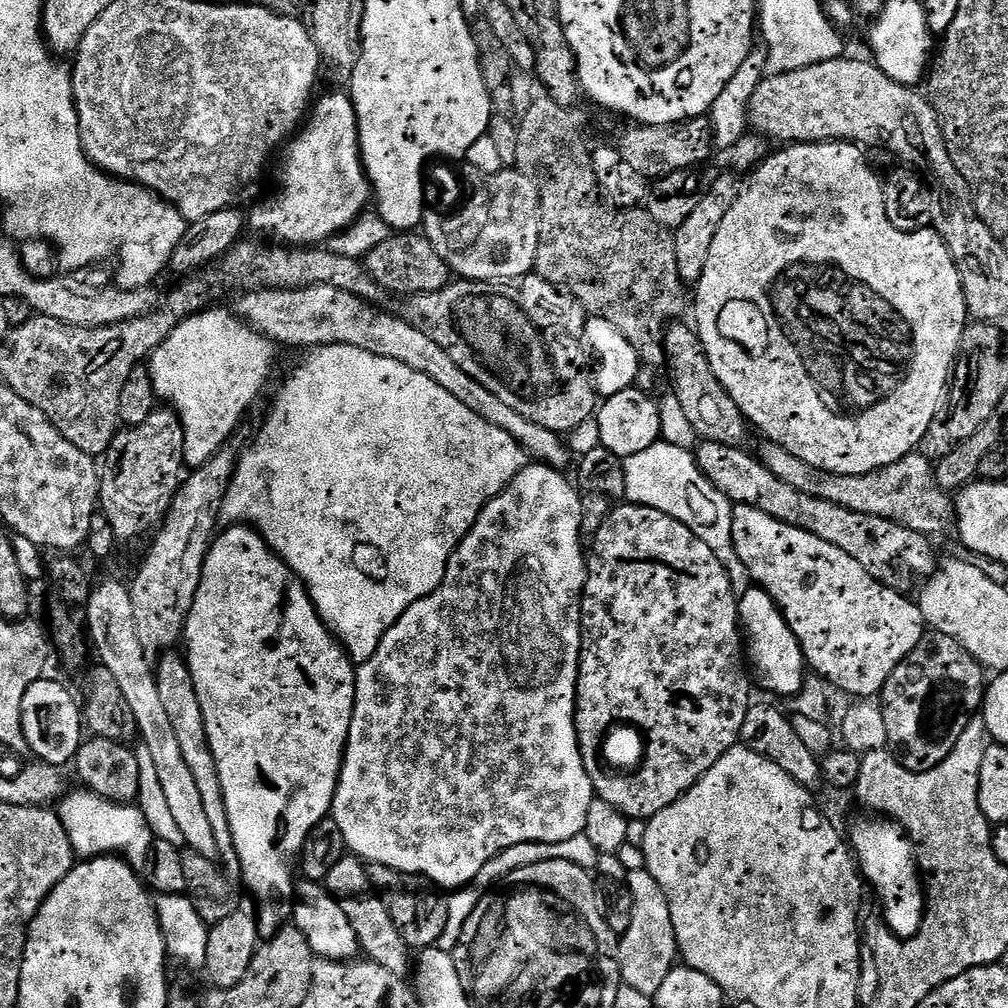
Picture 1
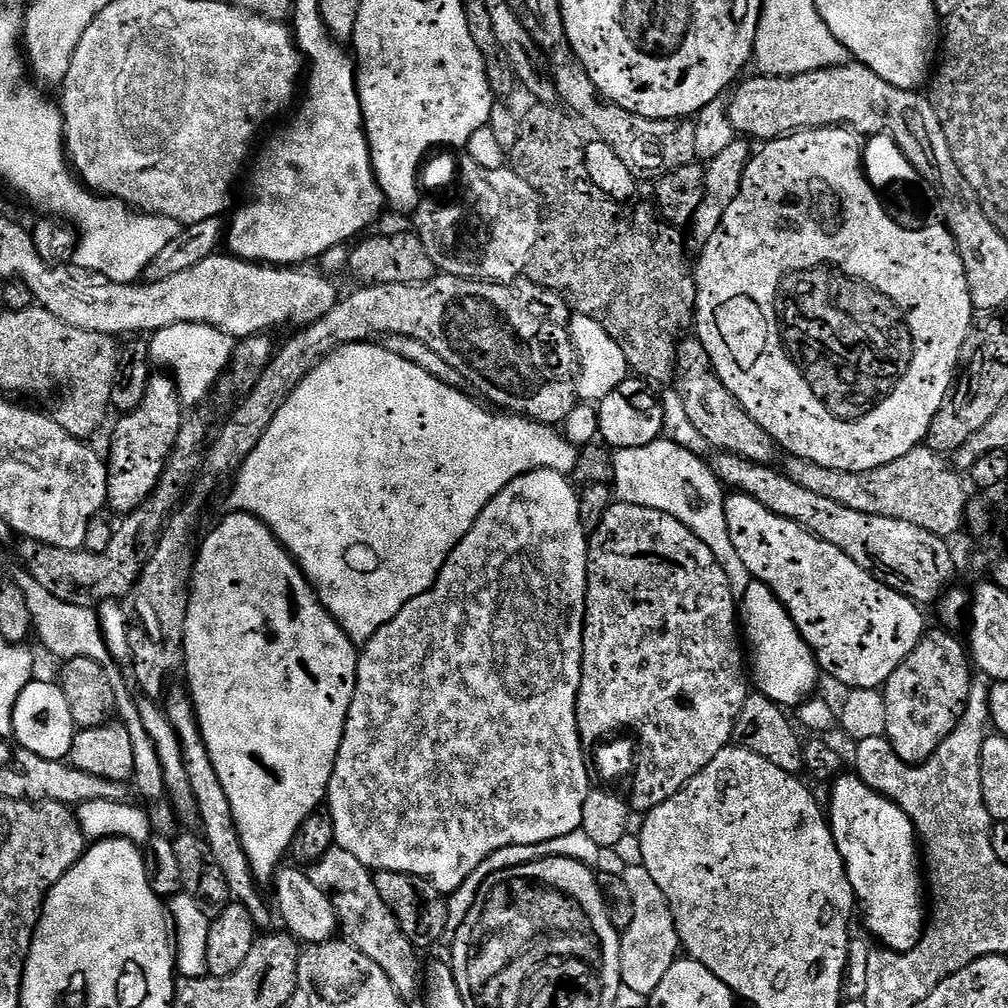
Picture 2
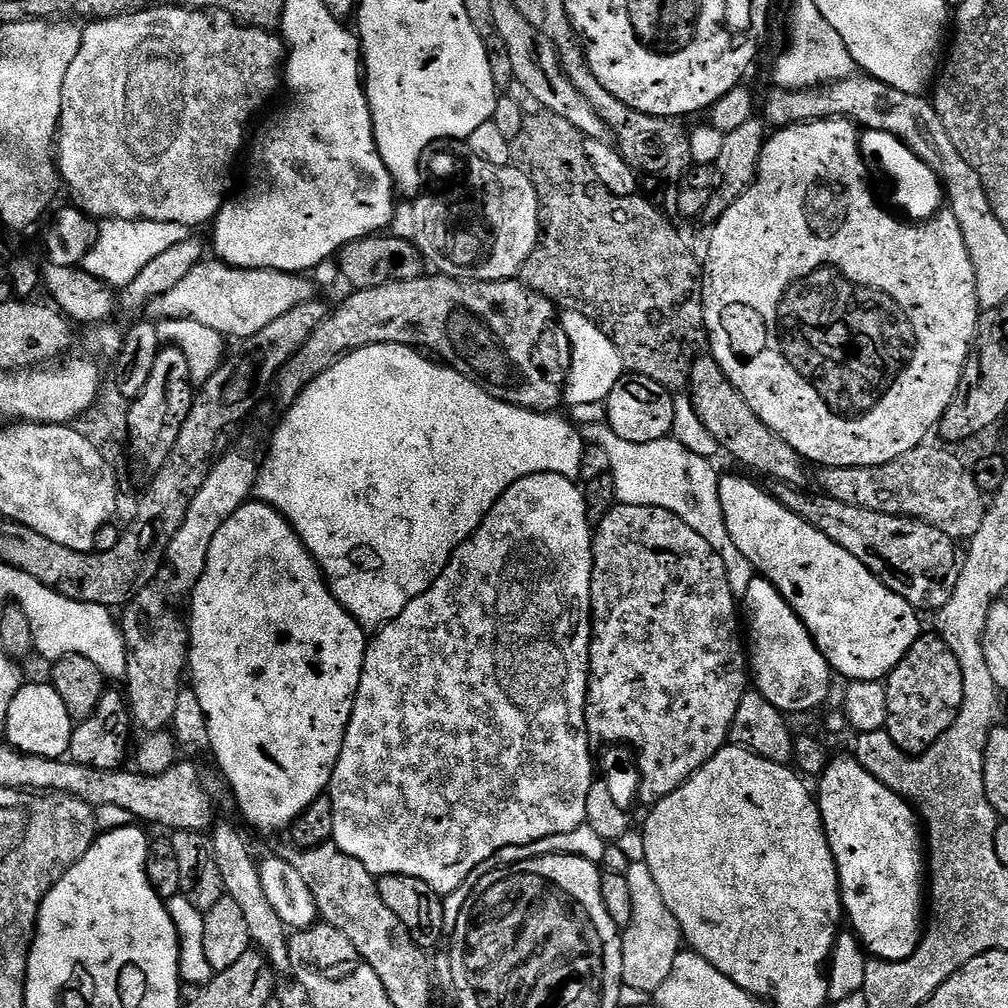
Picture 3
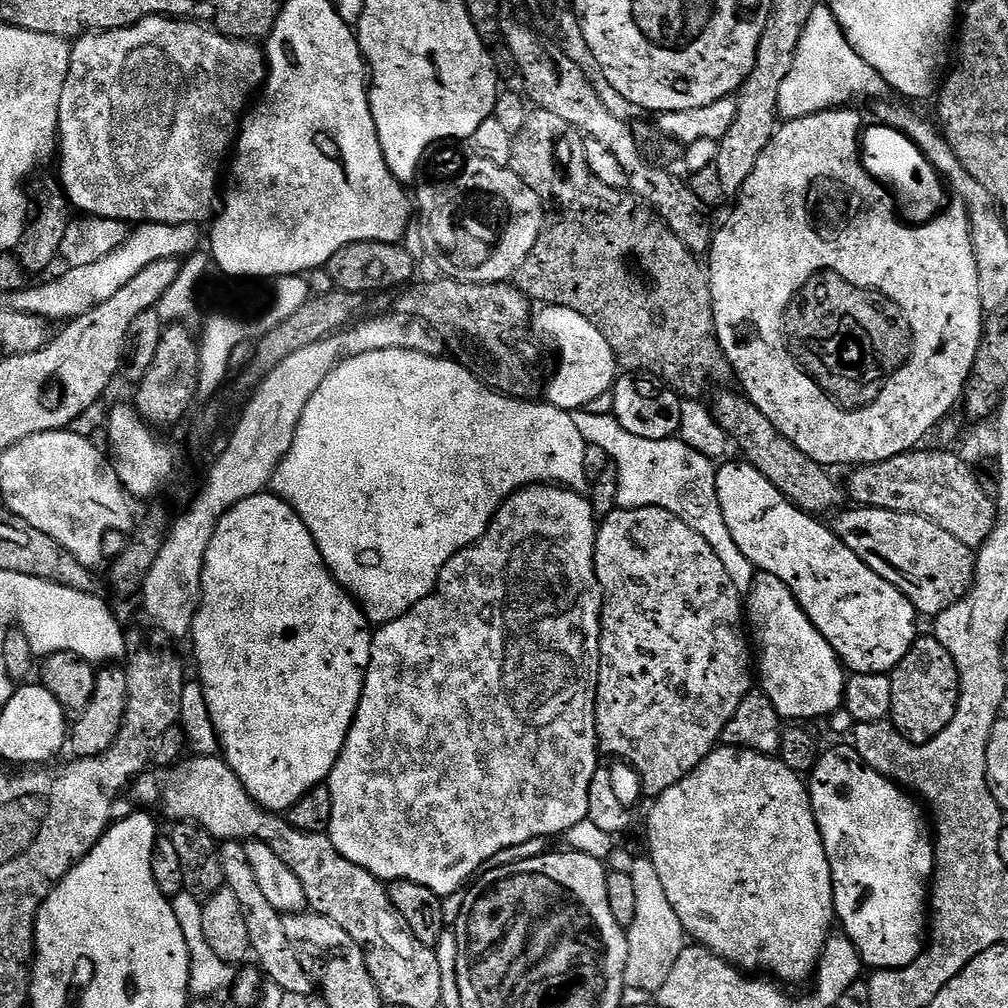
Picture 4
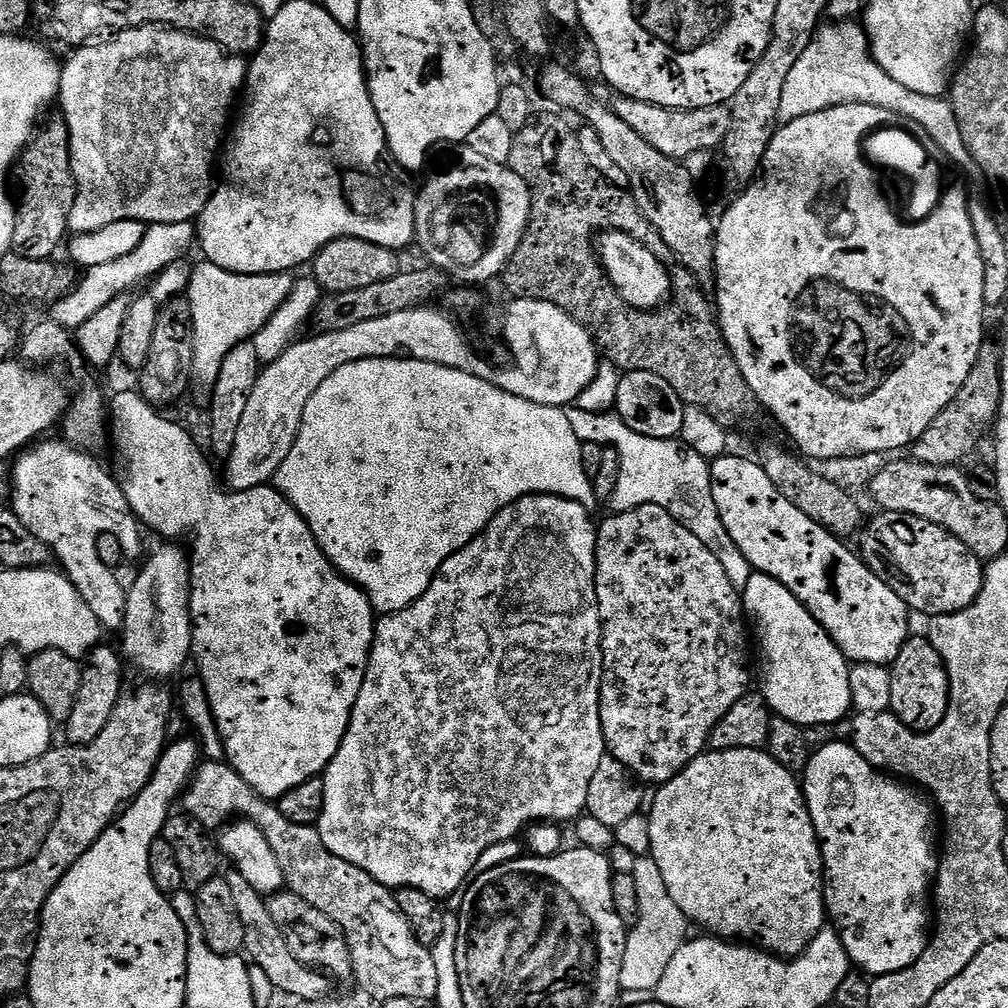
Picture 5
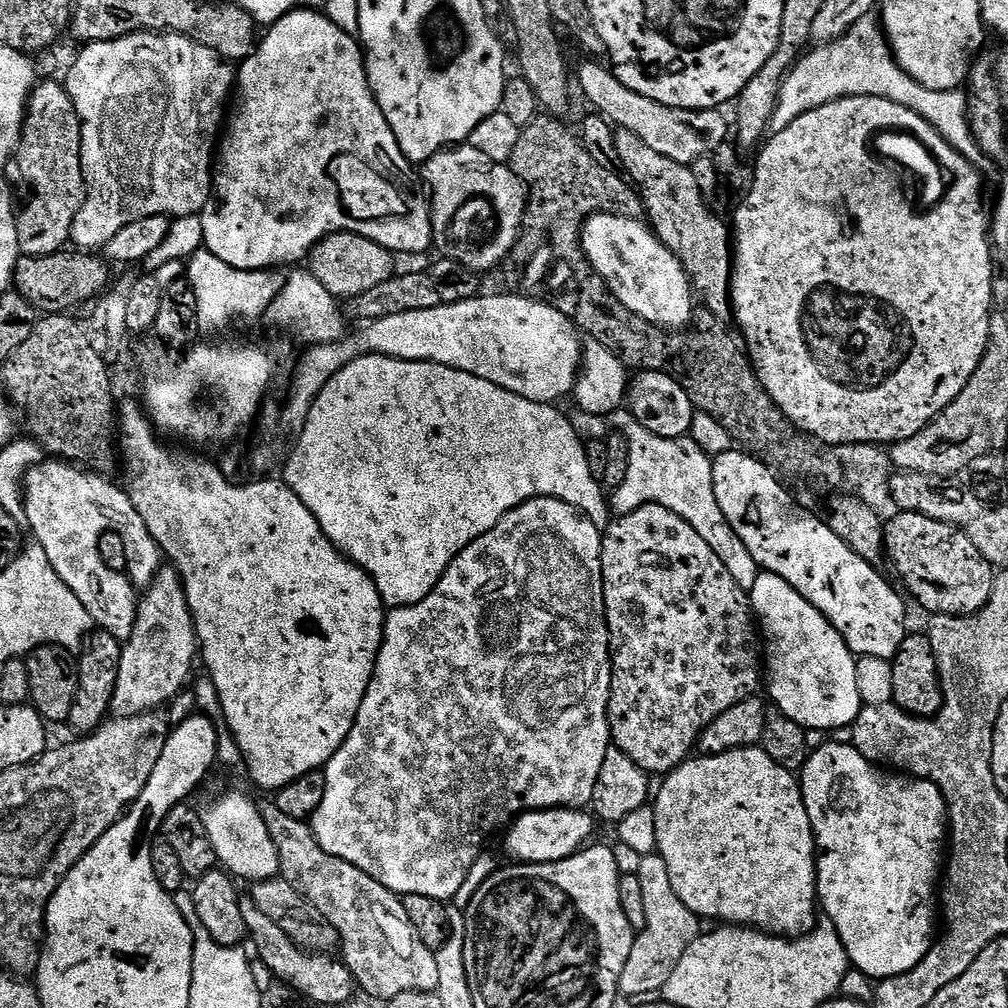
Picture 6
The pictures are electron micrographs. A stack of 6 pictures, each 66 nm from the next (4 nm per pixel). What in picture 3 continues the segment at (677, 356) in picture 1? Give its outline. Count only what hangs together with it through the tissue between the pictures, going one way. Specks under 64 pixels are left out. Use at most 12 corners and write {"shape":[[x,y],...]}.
{"shape":[[710,354],[687,391],[744,470],[798,489],[809,465],[750,410]]}

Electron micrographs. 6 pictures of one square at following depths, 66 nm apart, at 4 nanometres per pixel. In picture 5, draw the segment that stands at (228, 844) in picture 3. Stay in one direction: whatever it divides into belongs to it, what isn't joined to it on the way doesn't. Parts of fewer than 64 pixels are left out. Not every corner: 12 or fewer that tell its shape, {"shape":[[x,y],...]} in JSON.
{"shape":[[239,871],[226,879],[251,963],[277,992],[328,998],[333,981],[303,964]]}

